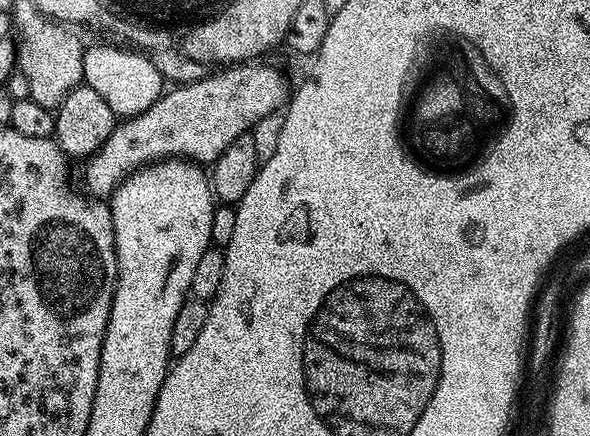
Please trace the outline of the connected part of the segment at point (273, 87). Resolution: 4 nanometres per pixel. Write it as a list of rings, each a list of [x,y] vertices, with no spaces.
[[[249,61],[216,69],[205,74],[203,79],[192,83],[182,83],[165,90],[160,99],[154,101],[145,112],[132,118],[117,122],[110,137],[102,144],[95,155],[87,156],[84,167],[83,190],[92,197],[108,197],[120,186],[123,179],[134,171],[159,163],[162,159],[186,159],[197,165],[211,165],[239,135],[247,135],[252,127],[262,121],[262,117],[277,114],[290,98],[288,79],[276,67],[264,64],[264,61]]]

